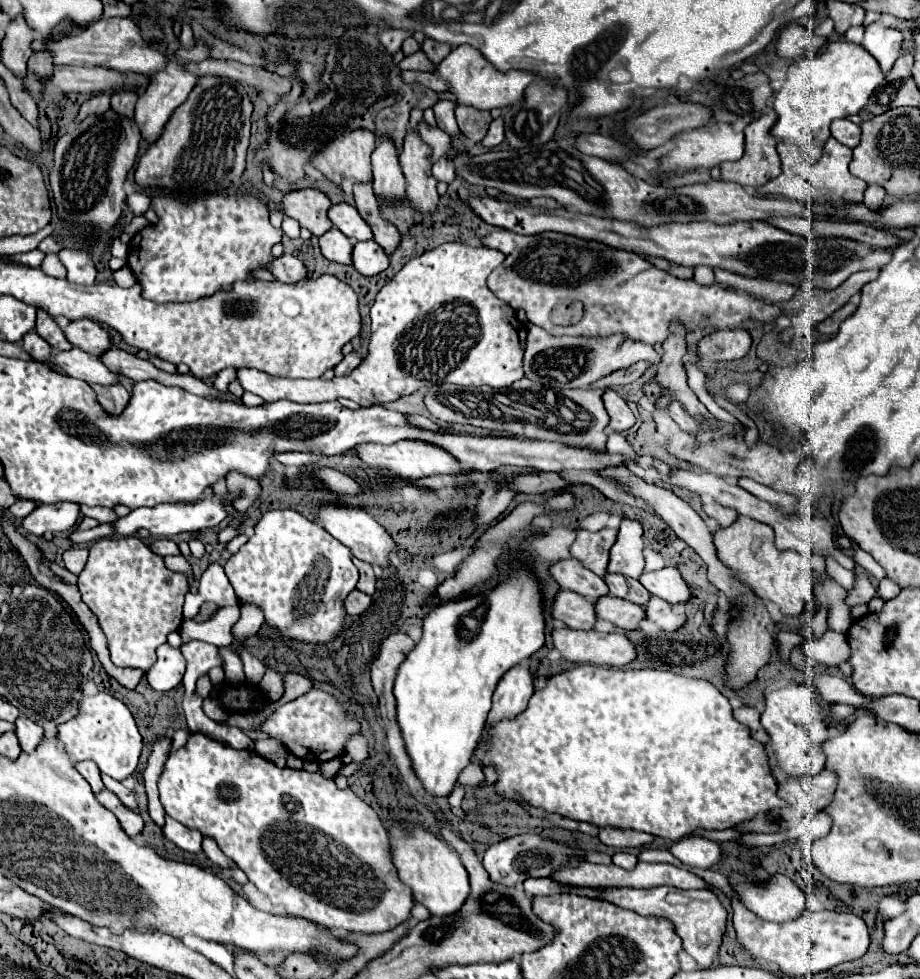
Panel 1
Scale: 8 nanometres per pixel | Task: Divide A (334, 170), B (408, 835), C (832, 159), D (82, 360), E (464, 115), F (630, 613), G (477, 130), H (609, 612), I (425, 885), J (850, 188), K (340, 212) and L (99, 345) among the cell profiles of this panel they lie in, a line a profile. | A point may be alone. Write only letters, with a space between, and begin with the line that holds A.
A
B I
C J
D
E G
F H
K
L

